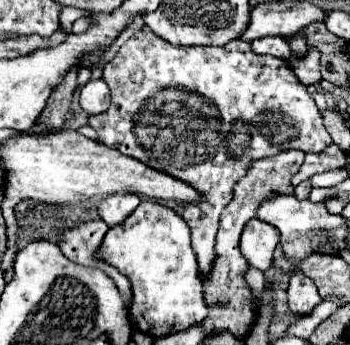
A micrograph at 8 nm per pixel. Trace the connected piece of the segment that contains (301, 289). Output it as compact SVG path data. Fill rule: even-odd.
M295 270L287 288L289 310L295 314L311 314L311 310L321 302L319 292L315 290L315 282L303 274L303 270Z

